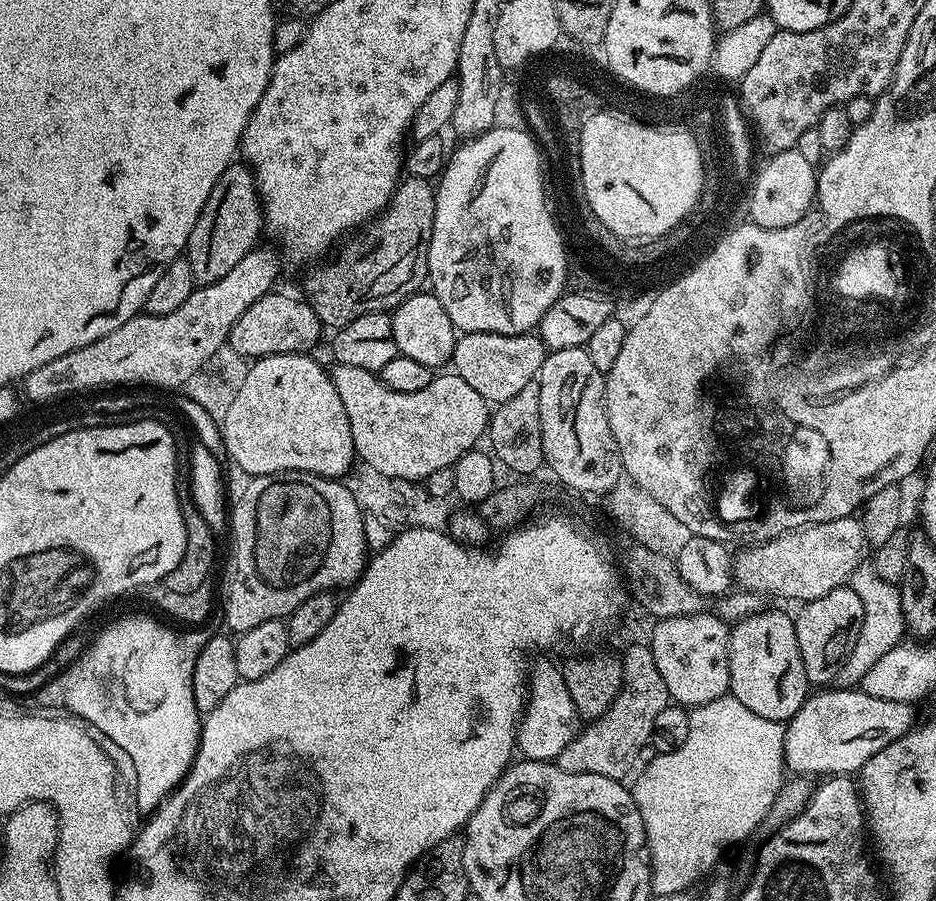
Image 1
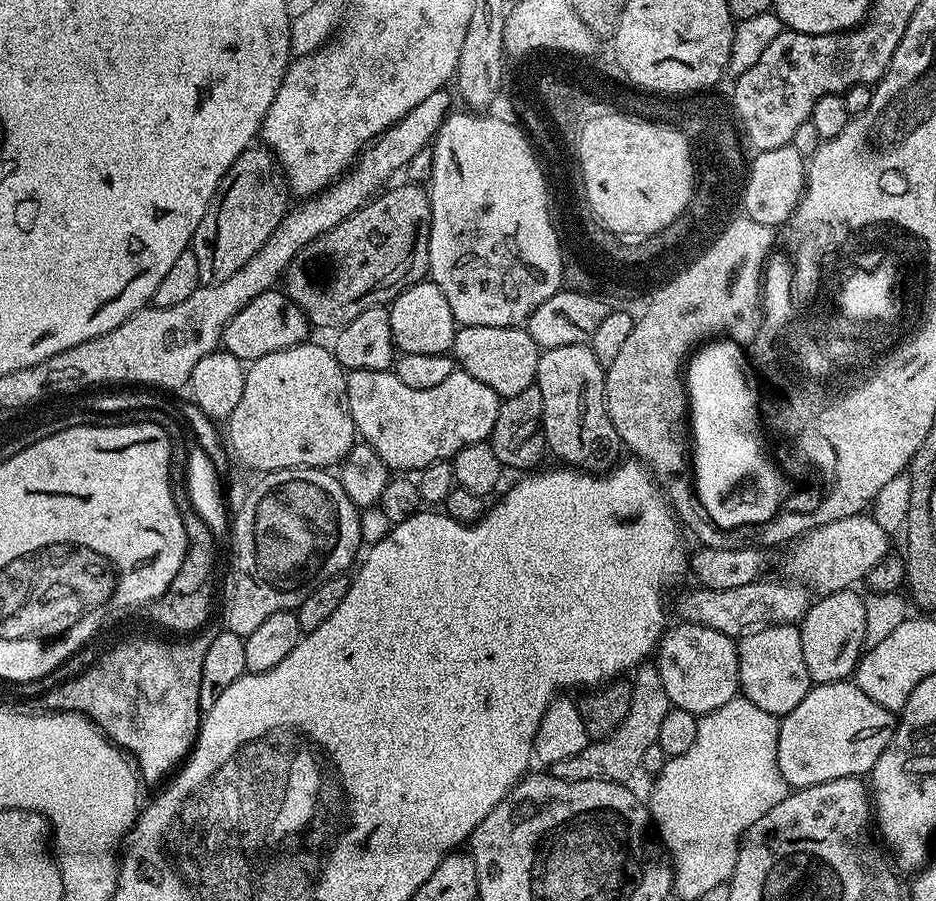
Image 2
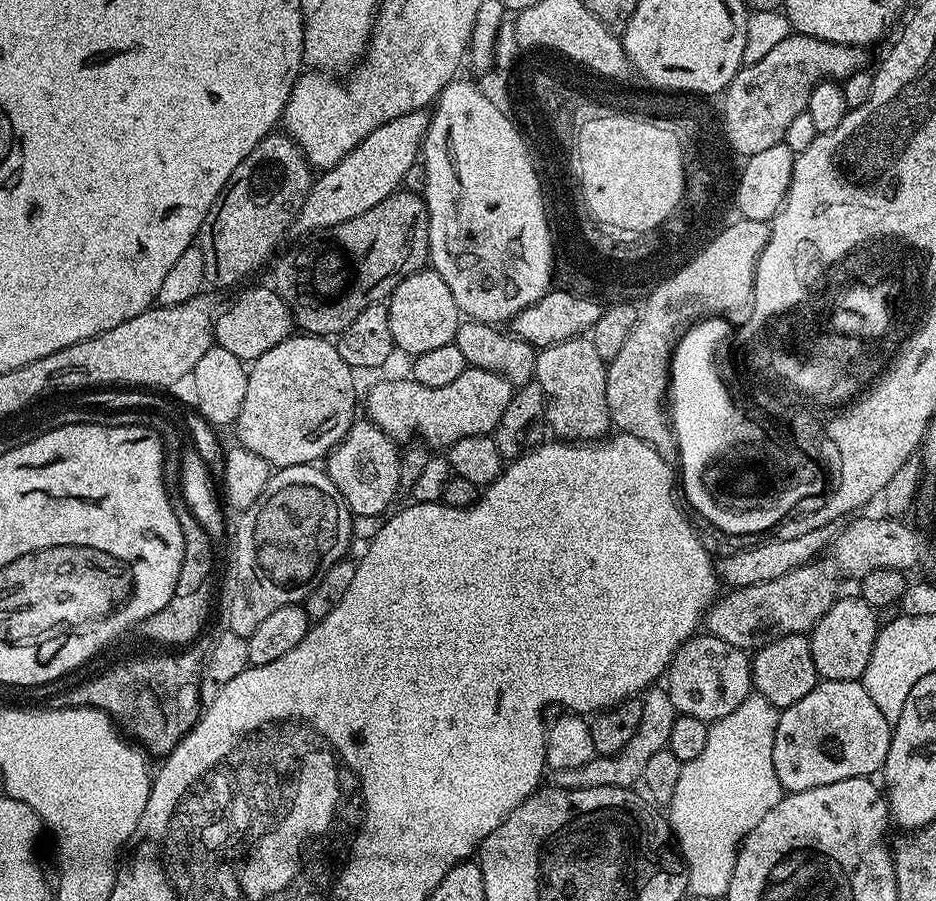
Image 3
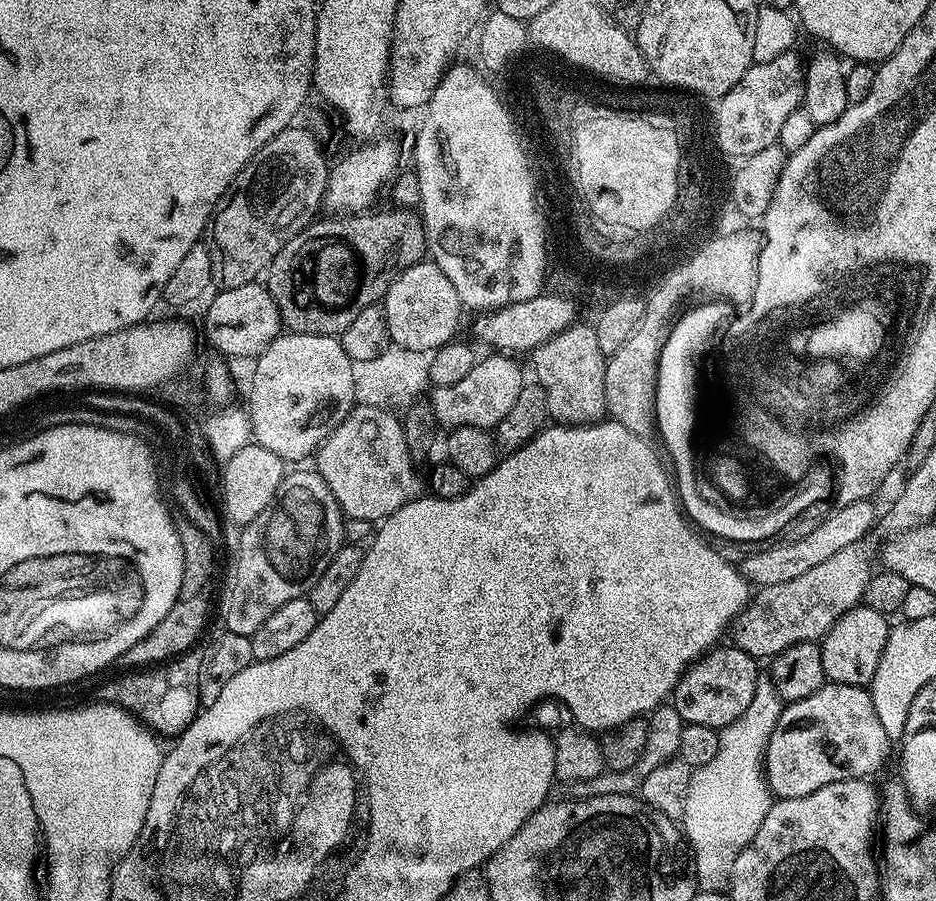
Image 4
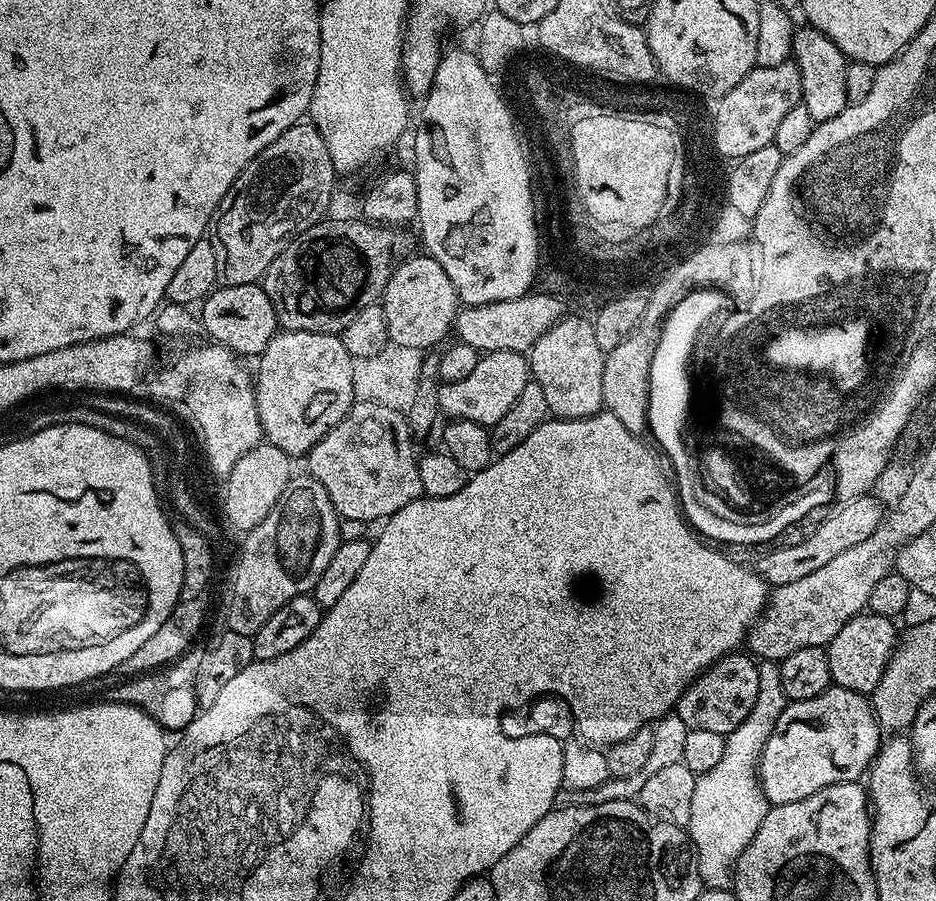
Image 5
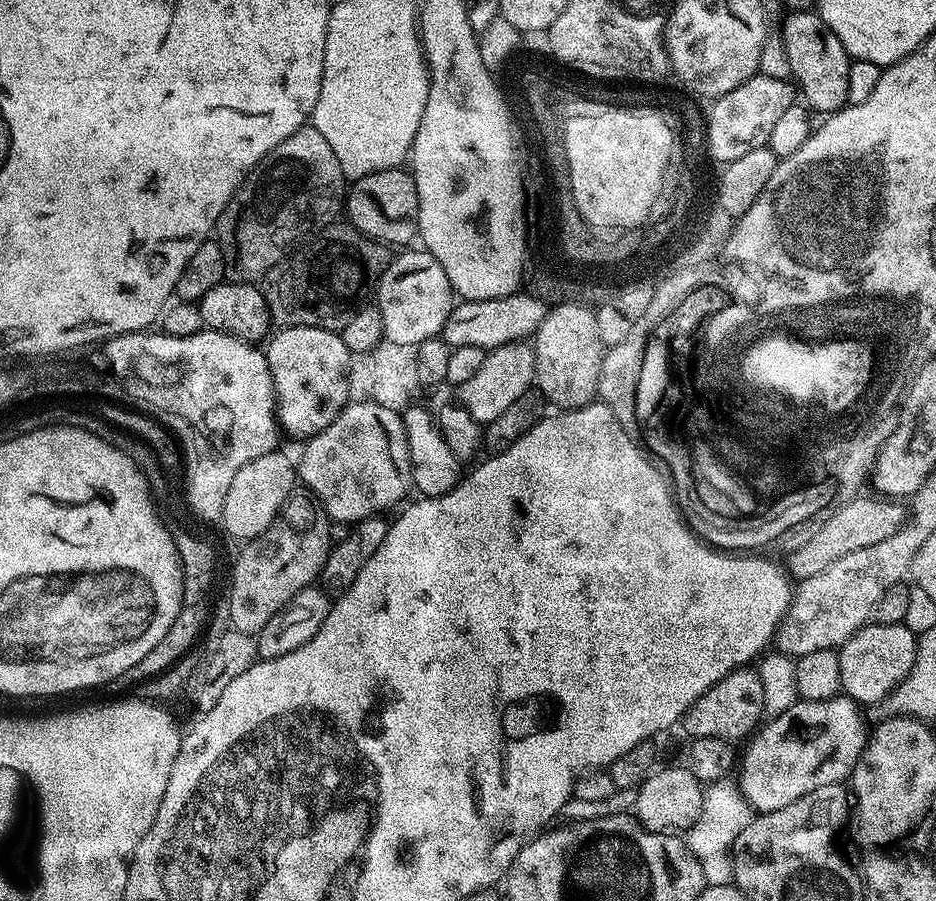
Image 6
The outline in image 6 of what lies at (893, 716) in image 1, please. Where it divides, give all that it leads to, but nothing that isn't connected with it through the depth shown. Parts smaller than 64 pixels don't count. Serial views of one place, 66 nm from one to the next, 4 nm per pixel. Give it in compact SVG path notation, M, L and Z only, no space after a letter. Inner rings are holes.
M843 694L832 696L829 700L797 699L786 714L769 719L751 737L748 749L742 752L742 765L738 787L748 803L757 813L782 810L782 806L790 806L790 802L798 802L810 790L818 790L818 786L844 784L856 769L856 764L864 755L864 746L868 743L869 729L864 729L864 720L860 717L861 705Z

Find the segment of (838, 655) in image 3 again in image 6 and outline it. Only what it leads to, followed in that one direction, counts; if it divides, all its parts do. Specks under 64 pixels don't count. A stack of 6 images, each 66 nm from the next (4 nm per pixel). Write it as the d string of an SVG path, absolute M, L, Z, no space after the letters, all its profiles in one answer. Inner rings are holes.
M869 622L858 629L847 642L840 645L840 687L861 706L879 705L904 679L916 656L917 633L905 624Z

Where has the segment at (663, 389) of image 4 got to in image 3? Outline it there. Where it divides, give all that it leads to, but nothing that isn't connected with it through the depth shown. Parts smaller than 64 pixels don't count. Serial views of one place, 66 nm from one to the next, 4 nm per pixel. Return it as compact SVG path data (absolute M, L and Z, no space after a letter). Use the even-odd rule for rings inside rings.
M712 316L701 318L680 337L676 344L676 350L672 353L672 367L670 369L670 379L668 382L667 403L670 405L670 423L672 425L672 435L674 437L674 448L678 453L680 451L680 468L684 471L684 496L688 499L687 507L697 512L717 533L723 533L724 536L733 536L735 538L748 538L752 534L748 528L752 528L752 520L760 520L760 516L724 516L724 512L712 512L712 500L704 496L704 489L700 488L700 464L712 456L712 440L720 440L720 432L728 432L732 428L732 408L728 408L728 400L724 400L724 388L716 384L716 372L712 372L712 344L724 336L726 327L722 323L717 323Z

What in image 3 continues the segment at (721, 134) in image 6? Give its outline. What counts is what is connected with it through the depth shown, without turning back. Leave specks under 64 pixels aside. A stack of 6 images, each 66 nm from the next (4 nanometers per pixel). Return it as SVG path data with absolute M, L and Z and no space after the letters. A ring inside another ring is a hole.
M793 34L778 42L778 46L774 46L774 50L766 54L766 58L753 64L745 64L722 93L722 108L728 114L728 135L732 137L732 143L741 151L753 154L781 143L786 134L786 126L790 126L790 122L794 122L798 114L808 110L812 88L825 82L843 82L850 74L865 71L864 54L864 48L854 48L851 44L831 44L813 36Z

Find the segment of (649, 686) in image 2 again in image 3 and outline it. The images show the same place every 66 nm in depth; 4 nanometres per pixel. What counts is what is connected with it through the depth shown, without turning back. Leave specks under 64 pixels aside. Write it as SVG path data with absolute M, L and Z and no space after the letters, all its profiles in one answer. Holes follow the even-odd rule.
M653 686L643 693L642 718L637 732L619 753L614 756L597 755L596 759L590 761L586 766L574 770L558 770L552 772L551 783L557 788L566 790L578 790L579 788L593 788L594 786L614 786L615 788L632 788L635 780L639 781L643 771L646 769L646 762L649 761L658 751L667 749L670 738L670 726L677 718L677 711L670 702L667 691L663 687Z

